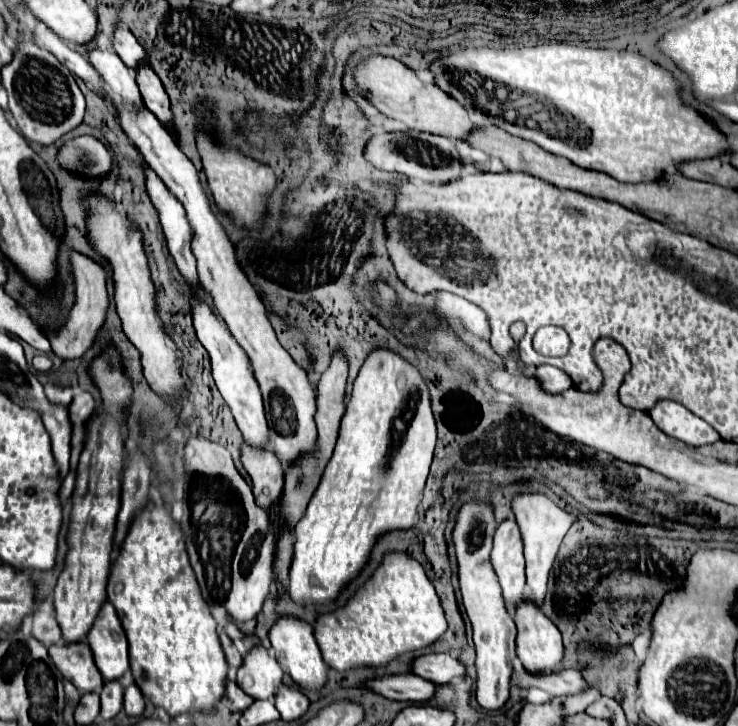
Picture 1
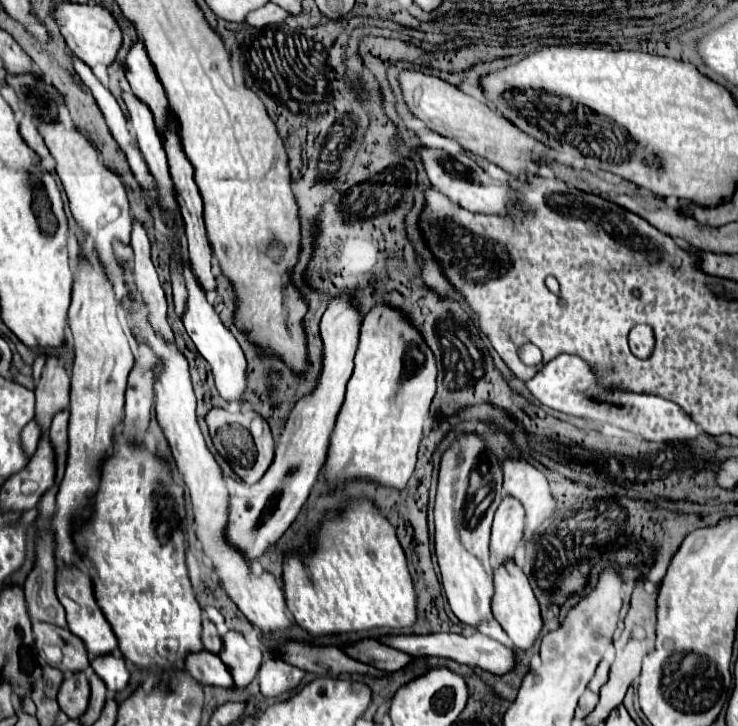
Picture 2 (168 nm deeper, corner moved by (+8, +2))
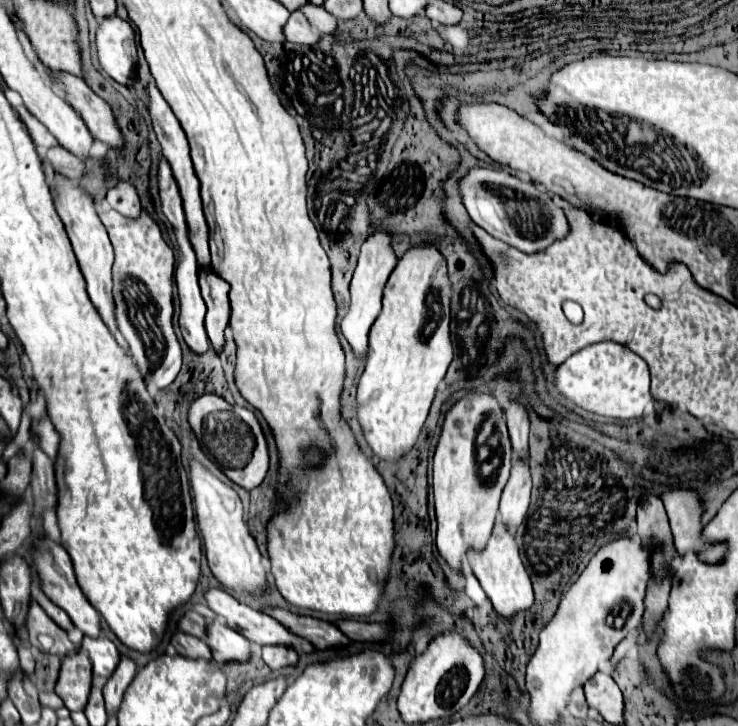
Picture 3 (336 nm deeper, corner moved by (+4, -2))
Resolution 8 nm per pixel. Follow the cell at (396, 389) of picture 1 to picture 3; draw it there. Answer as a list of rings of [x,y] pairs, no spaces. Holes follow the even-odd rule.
[[[426,245],[412,247],[392,271],[382,299],[382,313],[374,321],[368,333],[368,359],[364,373],[358,383],[356,395],[356,419],[362,427],[366,443],[372,447],[374,455],[382,461],[398,463],[418,441],[424,421],[428,417],[430,405],[436,397],[438,385],[446,375],[446,369],[452,361],[452,343],[450,343],[450,301],[452,283],[446,277],[444,257]]]

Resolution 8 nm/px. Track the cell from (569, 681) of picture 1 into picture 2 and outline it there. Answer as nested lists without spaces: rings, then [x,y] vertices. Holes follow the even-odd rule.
[[[432,633],[432,635],[382,635],[380,641],[384,645],[390,645],[398,651],[404,651],[412,657],[418,655],[434,655],[434,657],[448,657],[454,659],[458,663],[472,663],[478,665],[482,669],[488,669],[496,675],[502,675],[506,671],[510,671],[514,667],[514,653],[512,649],[504,647],[502,643],[482,635],[482,633],[474,633],[474,635],[454,635],[454,633]]]

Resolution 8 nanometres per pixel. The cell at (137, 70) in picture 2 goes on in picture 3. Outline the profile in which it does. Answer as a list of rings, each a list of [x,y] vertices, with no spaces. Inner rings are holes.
[[[150,81],[146,85],[146,95],[148,95],[148,111],[150,111],[150,119],[152,119],[152,127],[154,127],[154,133],[160,141],[160,147],[162,147],[162,155],[166,157],[166,161],[170,163],[172,167],[172,173],[174,173],[174,179],[180,187],[180,195],[182,195],[182,201],[184,201],[184,213],[186,213],[186,219],[188,219],[188,233],[190,233],[190,239],[192,239],[192,245],[196,245],[196,257],[198,257],[198,263],[208,263],[210,261],[210,251],[208,251],[208,227],[206,227],[206,219],[204,219],[204,213],[202,213],[202,201],[200,201],[200,183],[196,179],[196,173],[194,173],[194,167],[192,167],[192,161],[190,161],[190,149],[188,149],[188,141],[186,141],[186,135],[176,119],[176,115],[172,113],[170,105],[164,101],[162,93],[158,91],[158,87],[154,85],[154,81]]]

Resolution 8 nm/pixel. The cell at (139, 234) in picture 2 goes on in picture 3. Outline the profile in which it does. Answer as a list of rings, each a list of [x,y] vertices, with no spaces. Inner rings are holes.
[[[118,183],[114,189],[110,189],[106,195],[106,201],[110,203],[112,209],[122,213],[124,217],[138,219],[142,213],[142,205],[136,195],[136,189],[128,183]]]

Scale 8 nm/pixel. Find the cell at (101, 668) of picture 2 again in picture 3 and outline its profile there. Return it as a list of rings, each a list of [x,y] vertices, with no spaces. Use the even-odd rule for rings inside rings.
[[[82,639],[82,649],[88,651],[88,657],[94,665],[94,675],[104,679],[112,677],[120,663],[120,653],[110,639]]]

